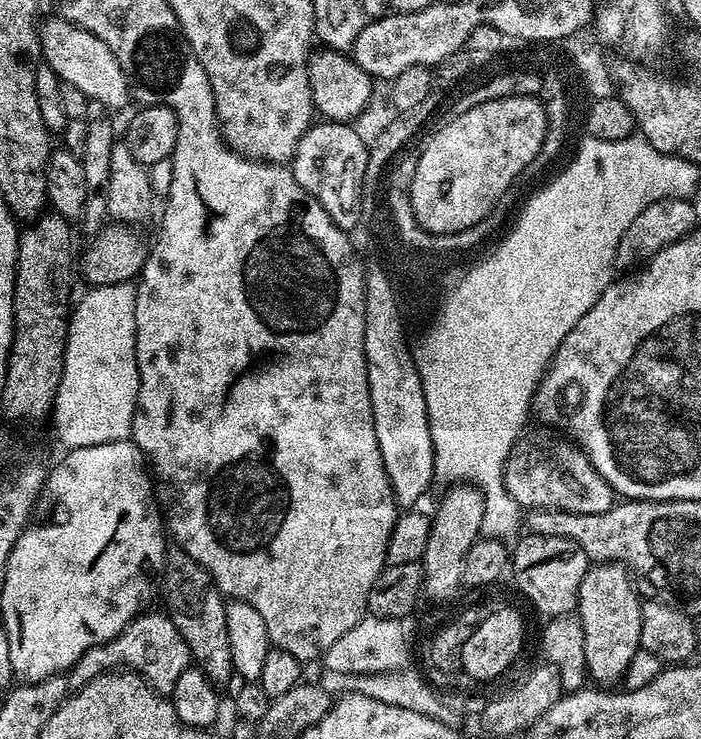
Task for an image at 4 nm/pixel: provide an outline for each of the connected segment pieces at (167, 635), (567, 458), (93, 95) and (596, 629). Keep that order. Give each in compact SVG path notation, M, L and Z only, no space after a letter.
M160 610L147 612L135 616L114 639L86 650L86 654L82 654L82 658L78 658L78 662L74 662L66 673L69 689L75 690L86 686L90 682L94 682L94 678L98 678L107 672L131 670L137 672L155 692L171 694L174 686L178 686L178 678L182 678L182 674L193 663L192 652L186 646L182 634L178 634L178 626L174 626L174 622L170 622L167 614Z
M521 438L510 450L504 463L504 485L521 509L548 508L570 514L602 514L614 503L612 487L598 474L583 448L571 439L527 440Z
M52 14L48 21L41 23L38 28L40 34L40 55L43 63L54 70L54 74L61 82L82 90L89 101L105 104L108 108L124 108L130 104L130 89L128 79L110 46L102 42L85 28L71 24L59 14Z
M593 563L582 578L578 615L582 622L582 634L586 638L588 675L600 683L597 685L615 685L612 683L615 680L617 683L630 666L630 658L641 651L640 637L646 628L640 617L641 603L637 585L623 564Z

